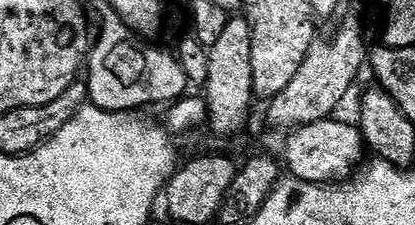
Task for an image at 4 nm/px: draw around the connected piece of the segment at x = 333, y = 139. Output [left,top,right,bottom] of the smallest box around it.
[284,119,366,186]

